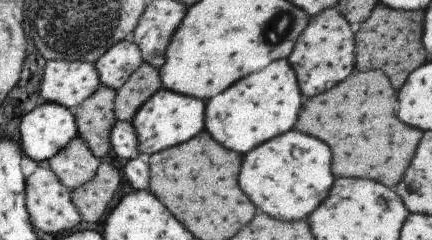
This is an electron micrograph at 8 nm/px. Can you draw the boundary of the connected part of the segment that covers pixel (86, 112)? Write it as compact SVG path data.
M102 84L89 99L86 99L79 108L74 110L79 126L79 136L81 136L93 149L94 154L99 158L106 156L110 152L111 132L114 125L118 122L115 103L117 100L117 89L107 87Z

